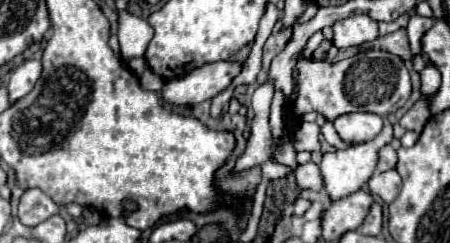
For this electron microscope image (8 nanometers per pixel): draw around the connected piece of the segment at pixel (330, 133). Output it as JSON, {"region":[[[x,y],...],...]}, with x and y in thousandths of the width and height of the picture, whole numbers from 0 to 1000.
{"region":[[[724,498],[724,506],[716,514],[716,556],[720,556],[720,572],[724,572],[733,597],[742,597],[747,613],[773,605],[773,588],[764,588],[764,580],[751,564],[751,547],[747,547],[747,531],[742,531],[742,514],[738,514],[733,498]]]}

